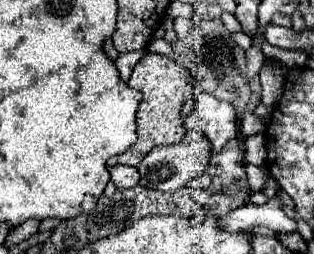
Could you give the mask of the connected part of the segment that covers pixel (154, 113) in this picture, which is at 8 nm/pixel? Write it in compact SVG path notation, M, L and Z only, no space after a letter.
M144 54L138 64L132 68L128 86L134 90L140 90L144 94L142 102L140 102L140 110L136 114L136 134L138 140L134 142L132 148L128 148L124 154L120 156L112 156L108 158L108 166L116 166L116 164L126 164L126 166L138 166L142 162L142 158L156 146L166 146L166 144L176 144L184 138L184 120L188 118L188 114L194 108L194 96L192 96L192 88L194 88L194 80L190 76L190 72L176 64L174 60L160 56L160 54Z

